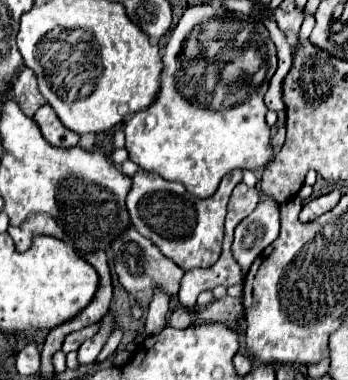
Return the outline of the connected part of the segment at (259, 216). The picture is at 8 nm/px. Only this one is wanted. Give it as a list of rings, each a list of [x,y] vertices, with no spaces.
[[[264,198],[256,210],[236,226],[232,242],[234,260],[248,270],[256,256],[278,238],[278,228],[278,204],[270,198]]]

